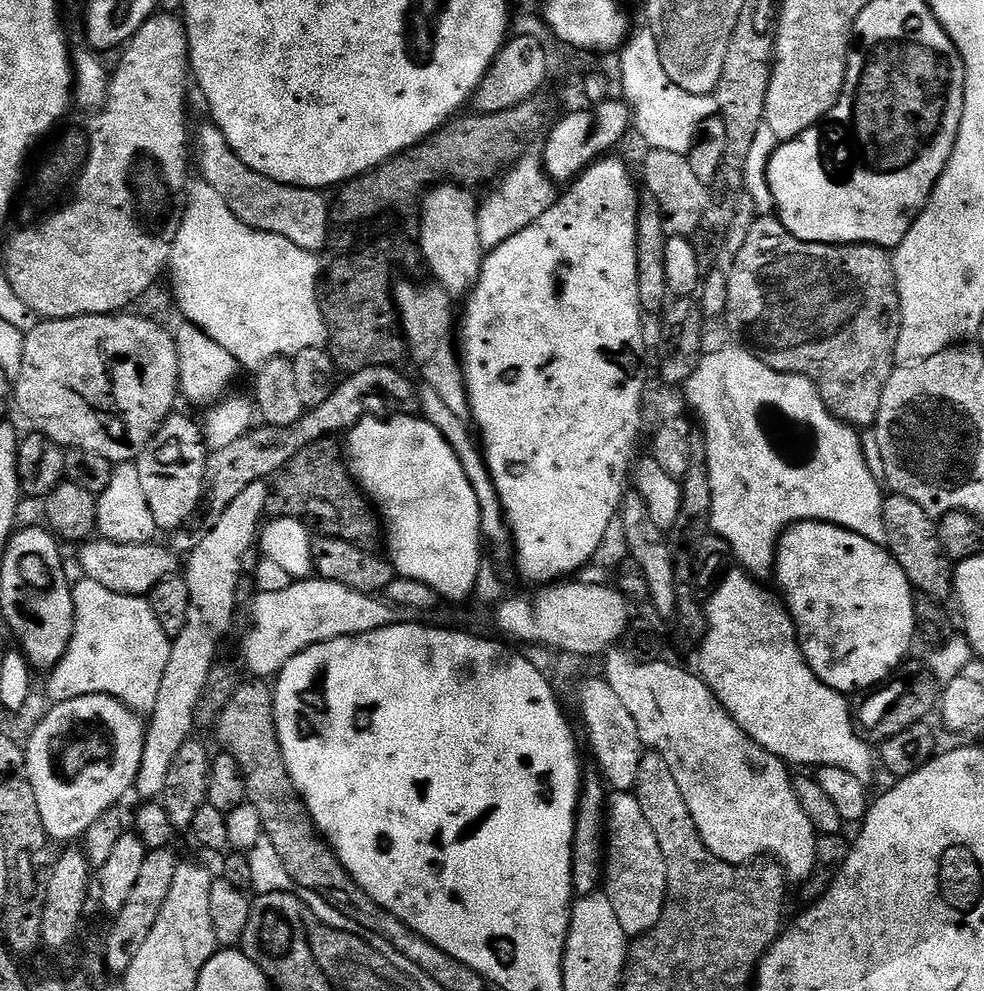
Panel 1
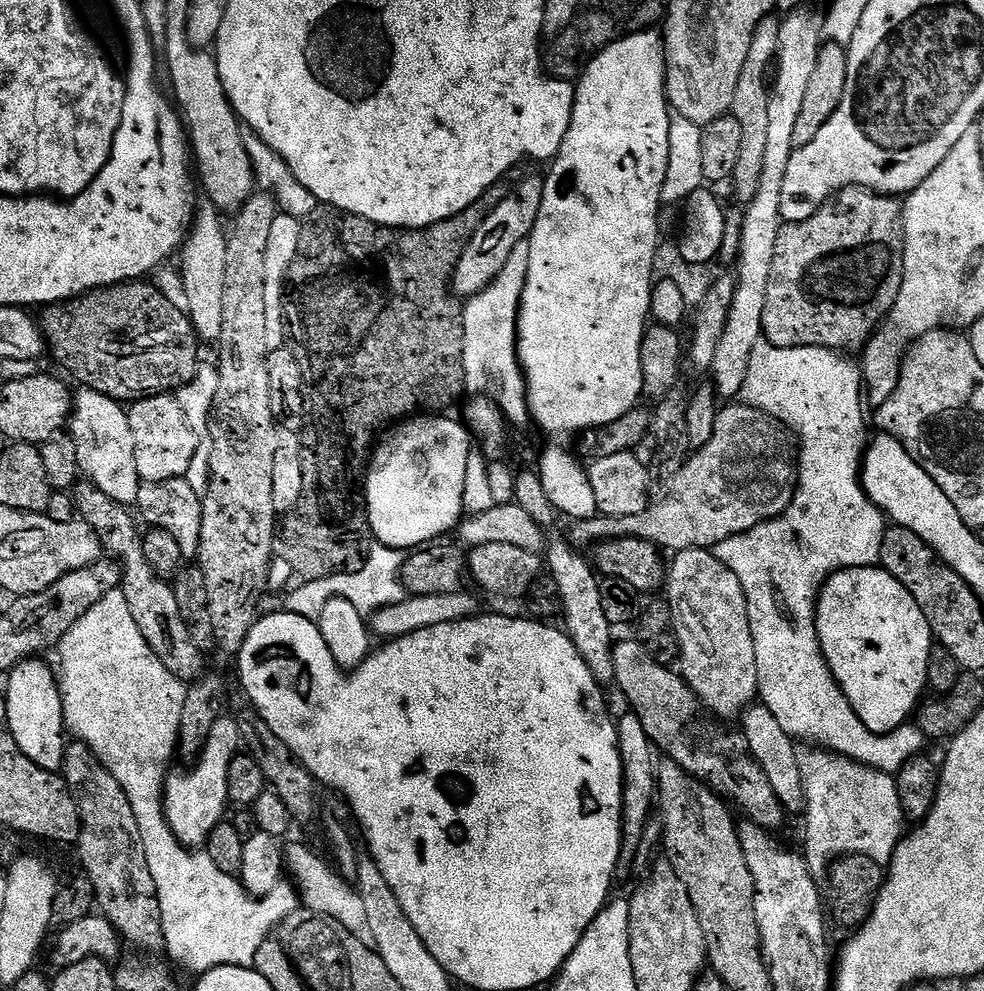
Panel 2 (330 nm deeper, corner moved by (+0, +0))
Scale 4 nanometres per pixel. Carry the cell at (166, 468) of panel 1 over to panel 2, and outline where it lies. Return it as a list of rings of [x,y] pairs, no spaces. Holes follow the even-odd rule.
[[[175,395],[151,396],[135,401],[127,413],[130,434],[134,434],[134,458],[138,462],[141,481],[145,484],[158,484],[187,477],[196,460],[198,432],[190,426],[186,414],[182,414],[182,406]]]

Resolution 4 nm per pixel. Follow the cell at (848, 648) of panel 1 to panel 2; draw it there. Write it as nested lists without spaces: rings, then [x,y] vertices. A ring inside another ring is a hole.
[[[879,566],[847,568],[842,572],[835,572],[824,583],[824,587],[820,590],[820,599],[816,601],[816,629],[818,630],[822,654],[842,690],[842,694],[846,694],[850,706],[854,706],[854,714],[858,714],[858,718],[862,718],[866,730],[870,730],[879,736],[884,736],[887,732],[895,732],[897,728],[902,728],[909,723],[910,717],[917,711],[918,705],[921,703],[922,697],[920,695],[926,692],[928,663],[934,651],[934,637],[930,626],[926,622],[926,614],[922,614],[922,610],[918,607],[918,602],[914,602],[914,598],[910,594],[910,590],[906,590],[906,586],[902,586],[902,582],[898,582],[898,578],[894,578]]]

